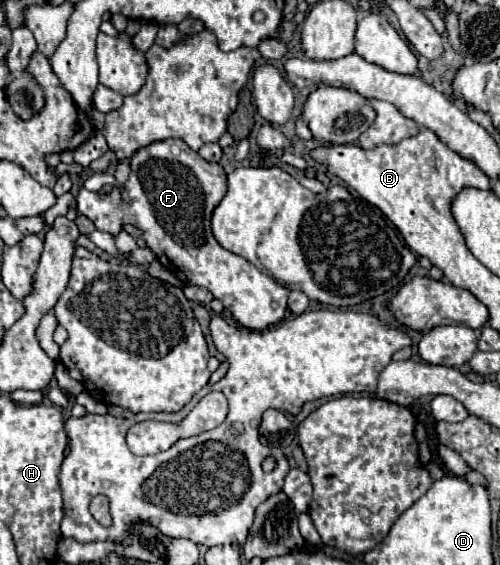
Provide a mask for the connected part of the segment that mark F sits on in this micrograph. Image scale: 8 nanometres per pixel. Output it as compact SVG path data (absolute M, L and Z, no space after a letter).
M170 137L140 147L130 157L130 175L124 185L116 185L110 193L80 189L76 209L86 215L98 231L110 233L112 237L116 237L124 225L138 227L158 261L180 281L208 289L242 327L256 331L266 329L284 319L290 291L260 273L250 261L226 251L214 239L210 219L226 195L226 187L226 171L220 163L202 159L182 139Z

